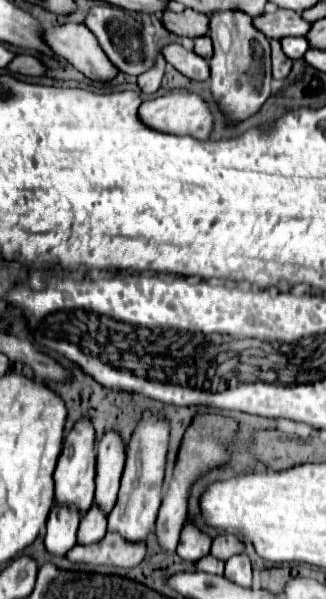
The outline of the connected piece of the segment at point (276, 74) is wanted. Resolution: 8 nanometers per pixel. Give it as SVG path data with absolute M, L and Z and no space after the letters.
M272 39L270 45L272 45L272 77L274 77L276 83L280 83L280 81L284 81L290 75L292 61L284 55L284 51L280 47L280 41Z

